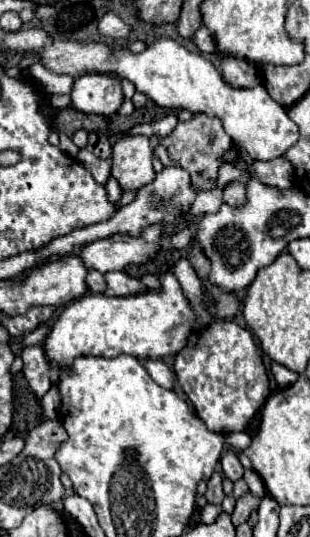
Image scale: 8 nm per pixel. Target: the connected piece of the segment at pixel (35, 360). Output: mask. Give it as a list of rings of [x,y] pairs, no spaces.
[[[43,345],[23,349],[21,359],[23,359],[23,375],[29,383],[29,387],[33,389],[33,393],[37,397],[43,397],[51,387],[49,365],[47,365],[47,359],[45,359]]]

